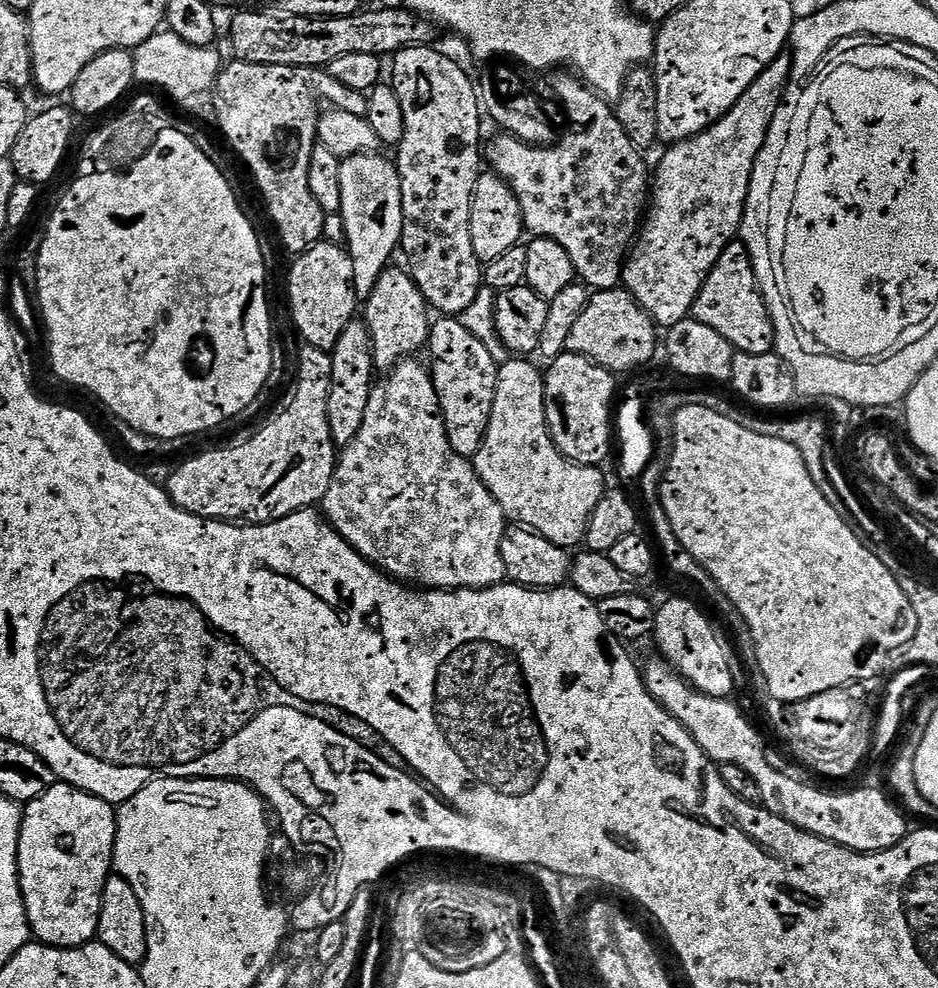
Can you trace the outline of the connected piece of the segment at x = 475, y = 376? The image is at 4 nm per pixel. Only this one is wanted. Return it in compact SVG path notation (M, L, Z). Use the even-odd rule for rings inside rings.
M440 318L432 325L430 349L432 381L440 395L448 437L458 454L475 458L484 445L488 423L492 421L492 407L496 404L498 360L492 357L487 343L475 337L456 318Z

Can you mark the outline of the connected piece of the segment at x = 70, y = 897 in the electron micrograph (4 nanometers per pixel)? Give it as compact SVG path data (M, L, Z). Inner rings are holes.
M57 782L46 794L34 798L29 804L23 805L20 818L20 837L18 838L18 870L20 871L20 893L24 896L24 909L28 915L28 926L31 935L39 943L48 944L52 948L80 948L84 944L91 944L97 939L98 918L100 917L100 903L102 890L106 886L112 867L112 851L116 841L117 809L107 804L102 798L90 795L80 788L73 788L71 784Z

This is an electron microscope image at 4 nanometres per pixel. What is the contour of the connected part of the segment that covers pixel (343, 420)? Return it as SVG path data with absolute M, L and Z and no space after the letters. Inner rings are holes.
M357 318L346 326L342 338L331 349L332 357L332 394L328 400L328 417L332 437L337 445L347 446L354 442L356 435L362 430L362 422L366 418L366 410L374 399L372 392L372 375L378 369L378 361L374 355L374 337L365 321Z

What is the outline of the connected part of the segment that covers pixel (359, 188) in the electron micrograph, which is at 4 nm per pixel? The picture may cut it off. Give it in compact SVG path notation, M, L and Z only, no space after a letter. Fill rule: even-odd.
M376 152L362 156L351 156L343 161L342 167L342 217L344 232L348 235L347 247L356 267L357 297L367 298L378 278L389 267L396 248L401 247L404 238L404 190L400 181L400 169L386 157Z

